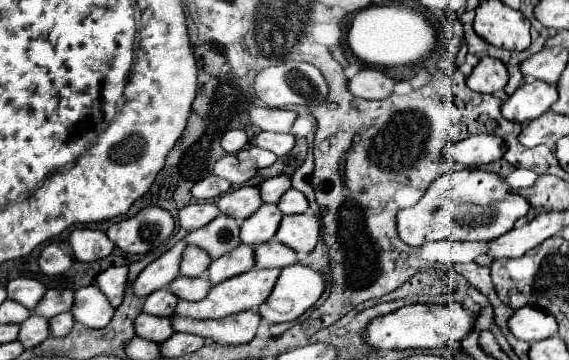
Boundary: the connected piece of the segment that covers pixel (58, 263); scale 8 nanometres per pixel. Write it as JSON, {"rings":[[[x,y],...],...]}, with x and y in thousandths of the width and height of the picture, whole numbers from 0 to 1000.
{"rings":[[[95,669],[88,681],[81,681],[70,703],[70,747],[81,764],[109,764],[116,758],[127,731],[130,731],[130,708],[127,708],[127,686],[120,669]]]}

